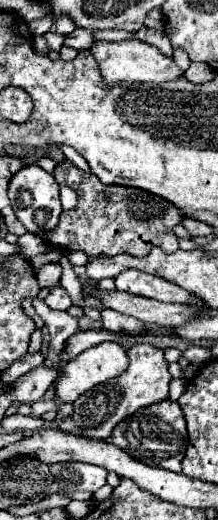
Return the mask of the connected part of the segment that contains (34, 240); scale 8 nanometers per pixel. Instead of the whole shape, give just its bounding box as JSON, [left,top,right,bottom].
[19,233,45,257]

